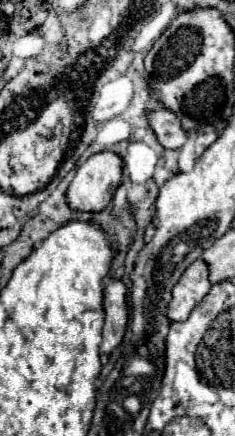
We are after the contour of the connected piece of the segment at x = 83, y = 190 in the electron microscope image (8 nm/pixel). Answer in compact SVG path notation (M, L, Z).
M113 151L91 155L69 185L67 203L79 211L101 211L115 195L123 177L123 159Z

